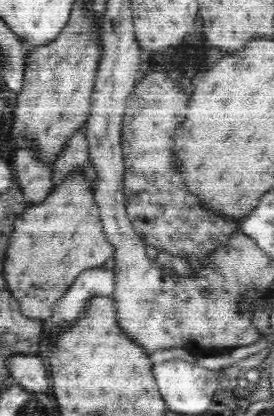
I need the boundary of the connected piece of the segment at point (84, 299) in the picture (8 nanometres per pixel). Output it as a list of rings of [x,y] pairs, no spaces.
[[[99,267],[81,272],[81,275],[77,276],[69,290],[58,301],[53,315],[42,321],[41,337],[49,338],[50,333],[47,331],[76,322],[76,319],[80,318],[85,311],[90,299],[97,296],[112,296],[114,290],[113,269]]]

